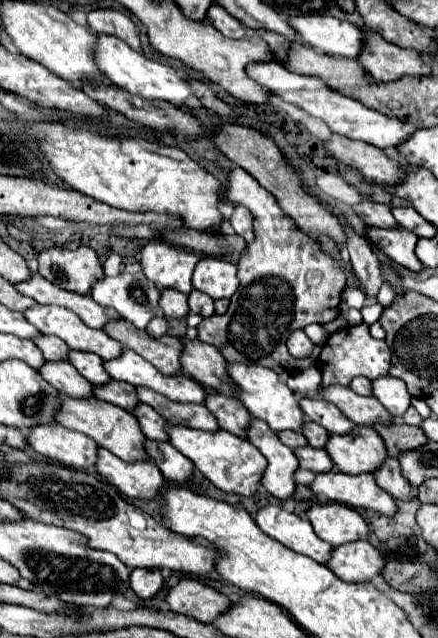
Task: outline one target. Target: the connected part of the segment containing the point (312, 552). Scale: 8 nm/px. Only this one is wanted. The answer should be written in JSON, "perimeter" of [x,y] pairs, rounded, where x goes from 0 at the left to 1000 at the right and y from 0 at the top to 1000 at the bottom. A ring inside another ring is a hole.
{"perimeter":[[[605,792],[587,801],[582,817],[600,835],[632,845],[674,867],[701,870],[724,882],[747,882],[756,873],[760,857],[719,839],[710,820],[678,810],[674,804],[651,801],[646,795]]]}

